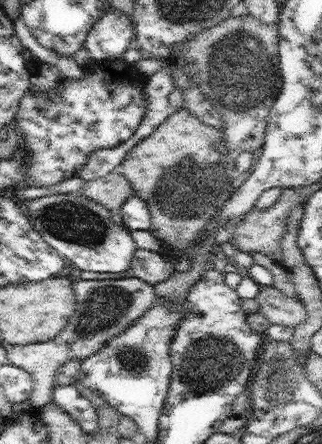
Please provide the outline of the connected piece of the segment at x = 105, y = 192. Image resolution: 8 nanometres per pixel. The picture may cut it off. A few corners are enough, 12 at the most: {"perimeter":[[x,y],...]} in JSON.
{"perimeter":[[119,169],[86,180],[81,193],[120,214],[134,195]]}

